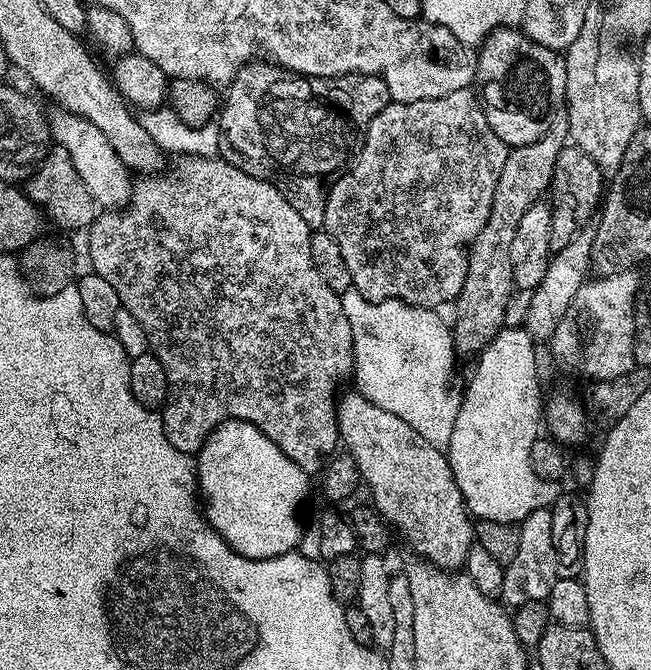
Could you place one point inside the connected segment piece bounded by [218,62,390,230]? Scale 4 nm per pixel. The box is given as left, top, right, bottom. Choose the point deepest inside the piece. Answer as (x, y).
(296, 132)

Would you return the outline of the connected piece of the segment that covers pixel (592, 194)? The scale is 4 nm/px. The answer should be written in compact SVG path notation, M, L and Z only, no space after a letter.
M566 146L558 154L558 162L552 171L552 182L550 185L550 207L552 209L552 225L550 226L550 246L553 253L562 250L576 236L577 232L585 227L588 219L591 221L597 215L602 204L602 197L606 192L606 176L590 158L590 154L582 154L582 150L575 146Z

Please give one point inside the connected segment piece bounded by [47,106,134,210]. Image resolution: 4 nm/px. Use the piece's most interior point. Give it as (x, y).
(103, 173)

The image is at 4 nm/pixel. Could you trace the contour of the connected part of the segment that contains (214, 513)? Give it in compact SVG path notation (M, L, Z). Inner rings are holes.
M227 420L226 422L222 422L208 435L206 442L200 447L199 452L195 453L194 463L196 465L198 496L202 501L202 511L204 515L208 517L208 525L212 527L235 552L251 560L261 560L262 558L281 556L282 554L293 551L293 549L299 545L296 543L300 540L300 503L303 502L304 495L308 492L308 480L310 480L310 476L309 473L303 472L296 463L286 458L286 456L282 454L282 450L278 450L278 446L274 442L270 442L270 438L266 438L266 434L262 434L253 424L245 420Z

